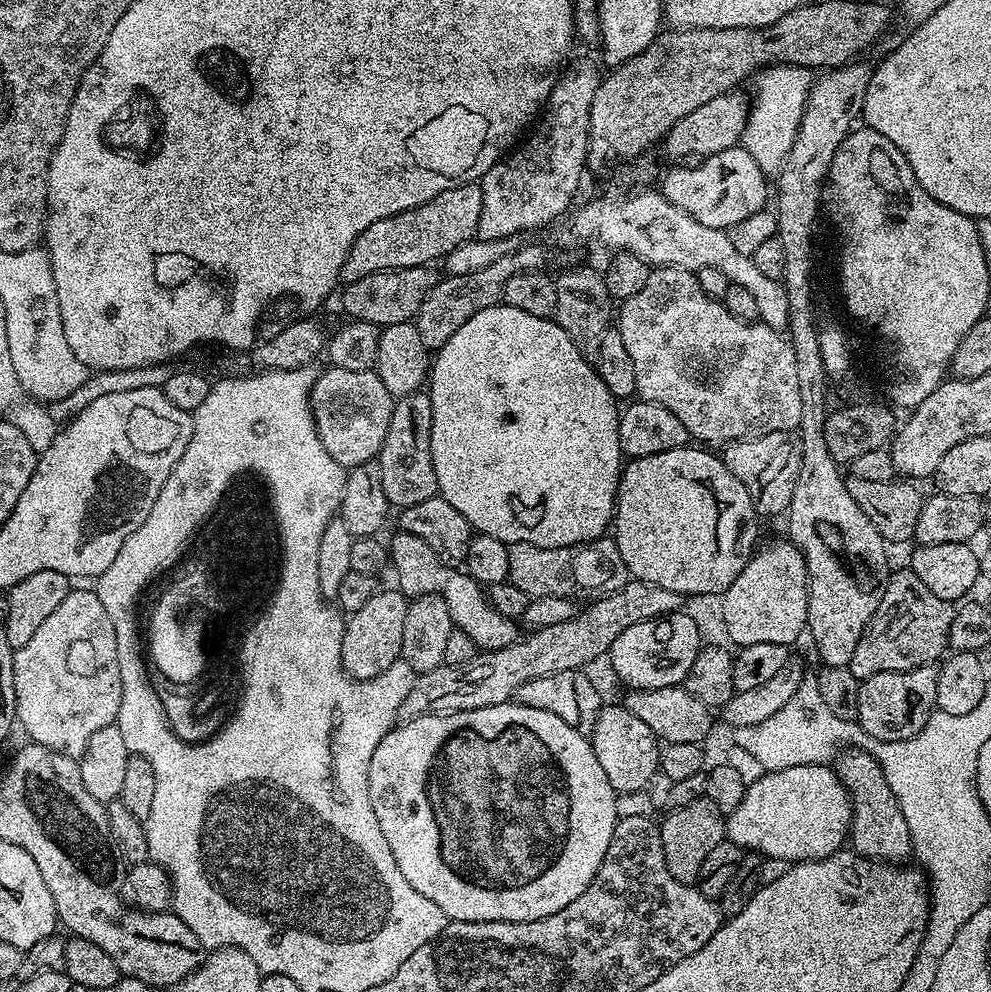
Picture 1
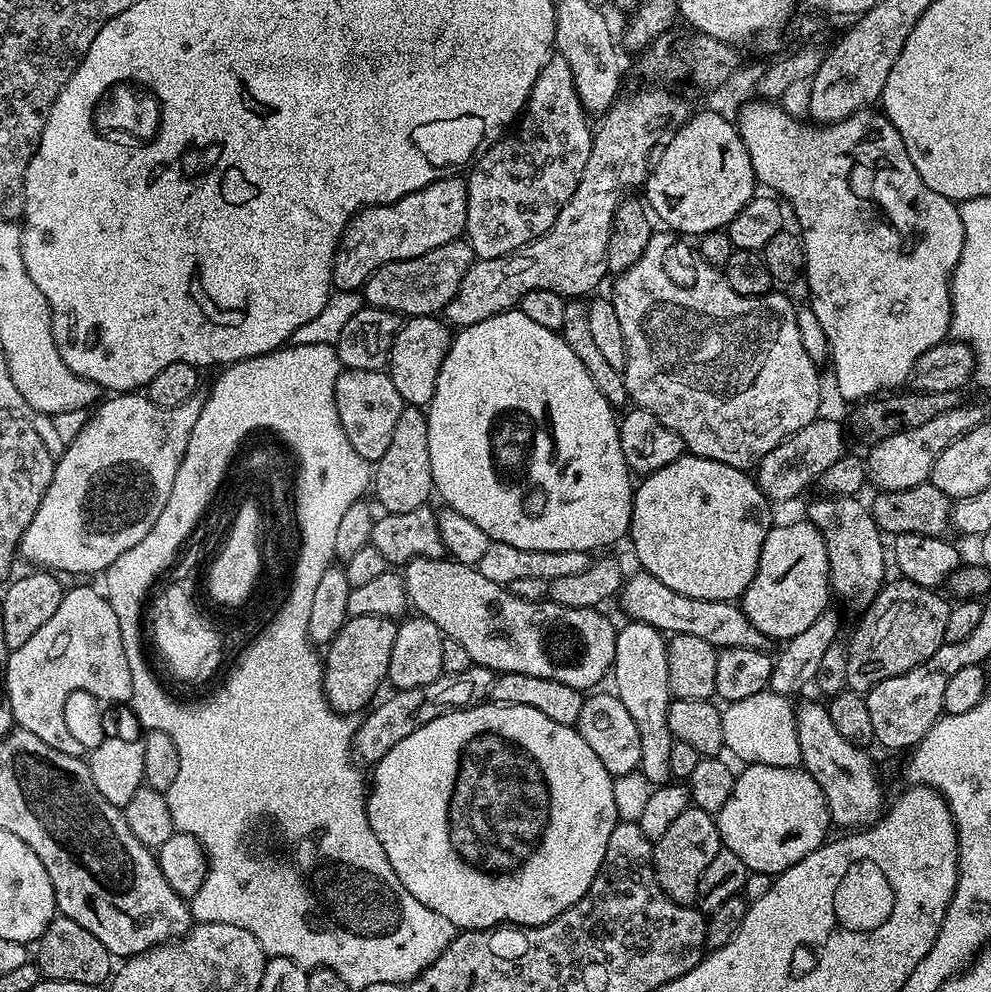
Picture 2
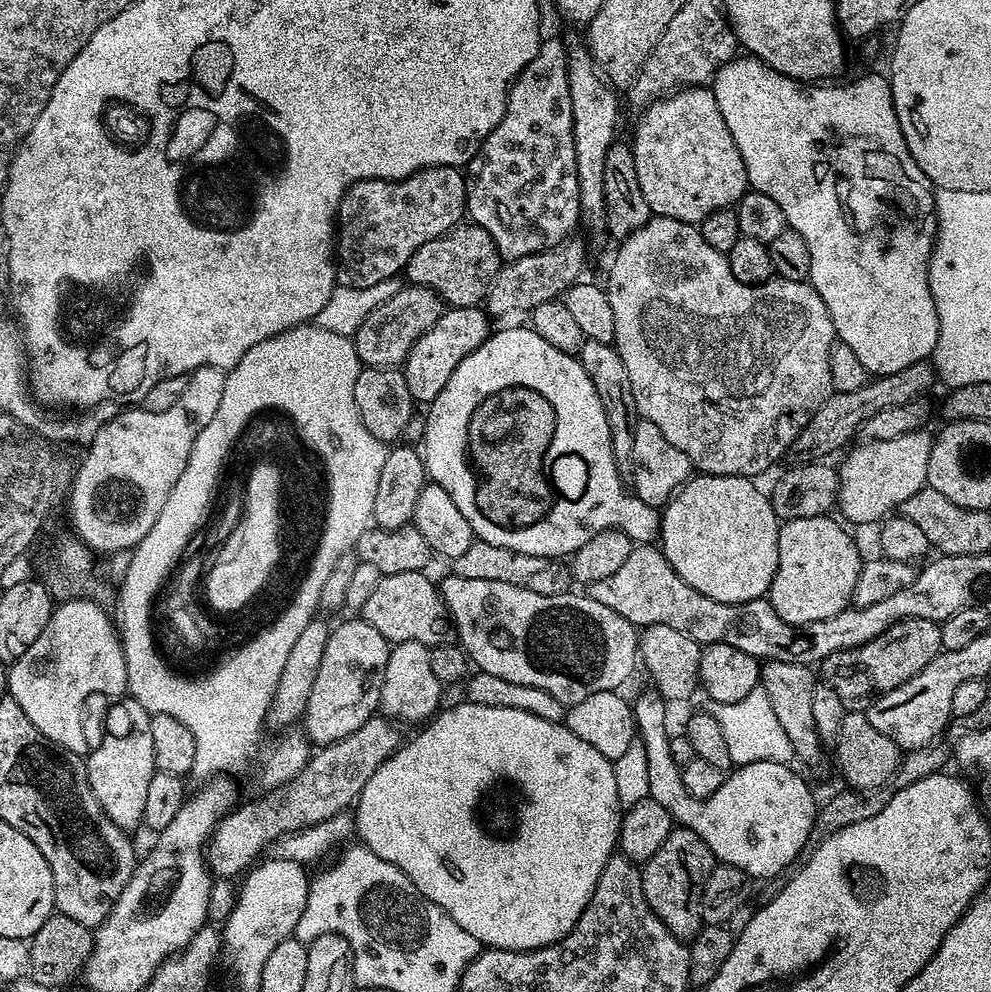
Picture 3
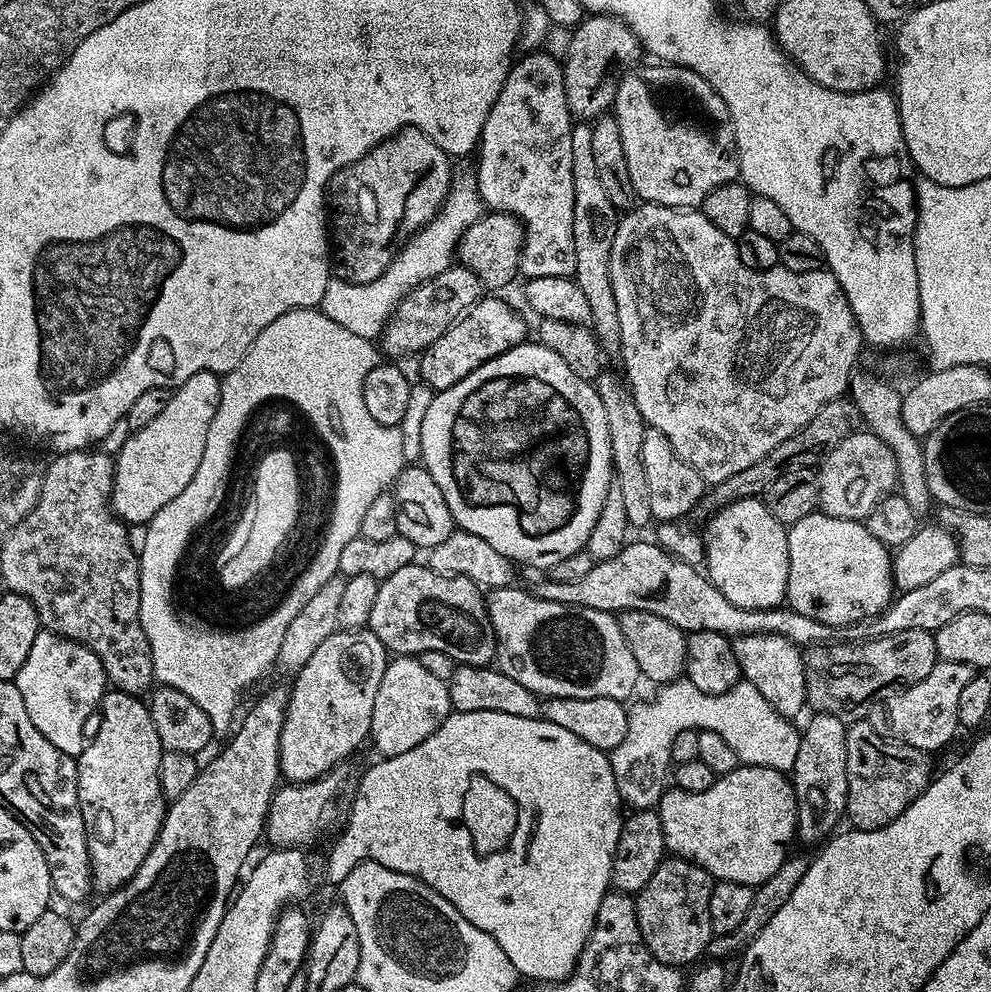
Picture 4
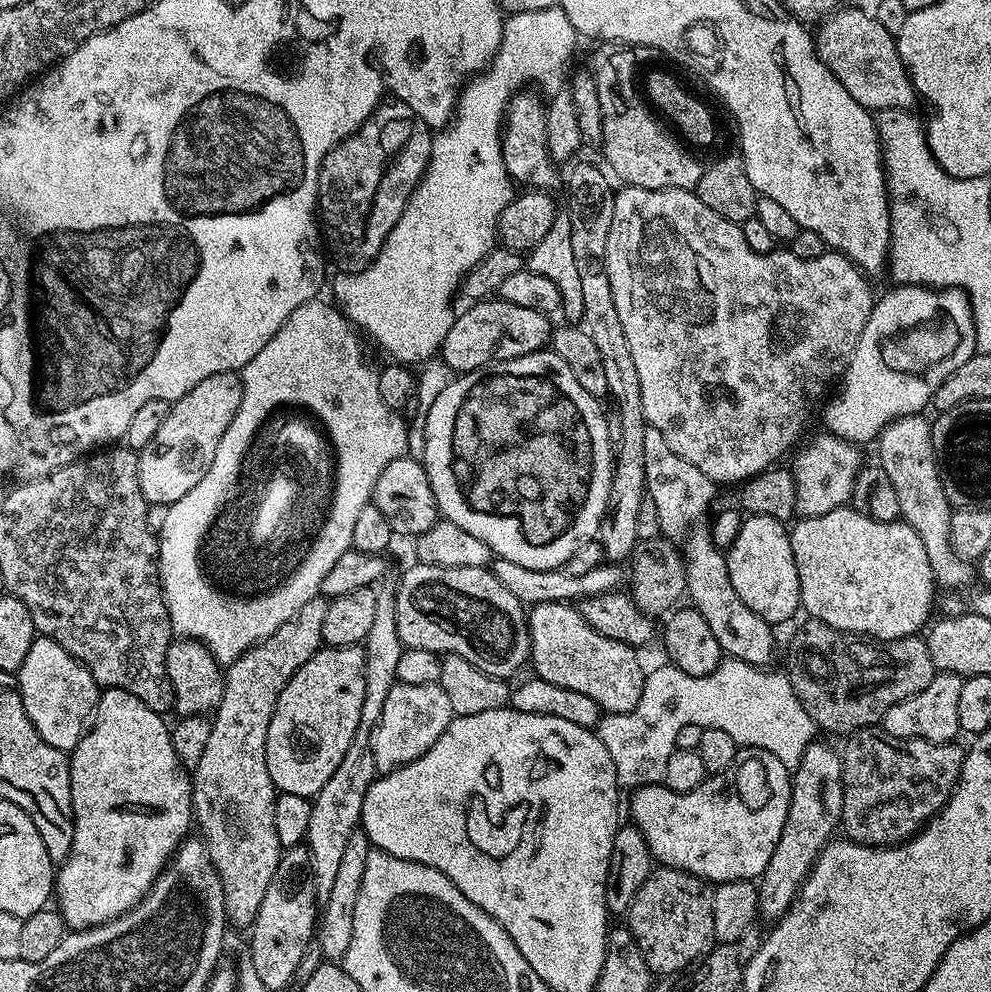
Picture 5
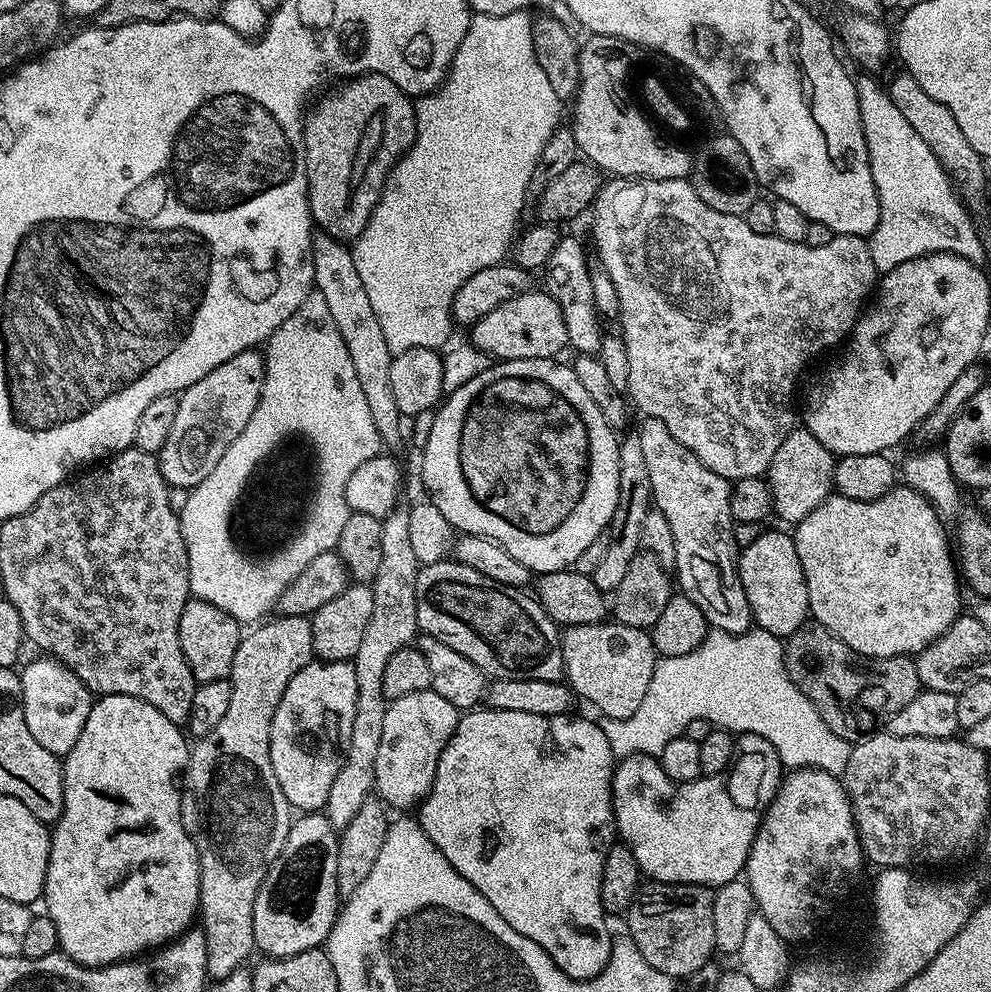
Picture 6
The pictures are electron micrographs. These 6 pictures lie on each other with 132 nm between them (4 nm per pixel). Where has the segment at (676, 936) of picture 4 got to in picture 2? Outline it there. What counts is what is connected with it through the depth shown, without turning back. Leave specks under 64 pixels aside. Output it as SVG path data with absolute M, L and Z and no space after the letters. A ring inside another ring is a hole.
M689 806L686 810L682 810L682 814L678 814L670 830L666 830L666 834L662 834L662 838L655 841L652 850L652 869L658 886L662 886L664 893L675 904L695 905L698 878L702 878L706 866L710 866L714 854L721 851L720 831L716 825L716 816L701 808Z

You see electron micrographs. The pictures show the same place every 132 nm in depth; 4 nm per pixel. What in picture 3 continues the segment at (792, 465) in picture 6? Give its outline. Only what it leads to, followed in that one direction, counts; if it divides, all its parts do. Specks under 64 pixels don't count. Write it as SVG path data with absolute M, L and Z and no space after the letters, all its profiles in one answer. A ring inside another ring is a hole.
M921 430L901 434L898 438L890 438L886 442L866 440L857 443L847 453L849 456L838 464L840 485L836 491L836 504L838 512L840 508L839 515L849 525L875 525L889 514L895 513L900 504L910 498L910 494L918 494L918 490L927 485L933 439L931 431L928 433L928 430Z

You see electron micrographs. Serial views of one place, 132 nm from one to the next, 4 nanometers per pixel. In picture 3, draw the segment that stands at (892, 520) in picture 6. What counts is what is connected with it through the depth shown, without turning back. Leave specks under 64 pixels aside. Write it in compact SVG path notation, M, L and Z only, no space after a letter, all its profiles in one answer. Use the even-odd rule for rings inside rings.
M827 515L794 518L781 523L778 534L778 570L772 585L768 587L766 598L782 622L803 626L837 616L843 608L852 604L862 555L847 532L849 529L839 519L832 519L831 515Z

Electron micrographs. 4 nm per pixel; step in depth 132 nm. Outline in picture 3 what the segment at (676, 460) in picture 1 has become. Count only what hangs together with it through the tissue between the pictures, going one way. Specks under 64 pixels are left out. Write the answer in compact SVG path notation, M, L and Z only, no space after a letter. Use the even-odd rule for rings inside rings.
M693 475L680 487L679 492L664 505L660 512L658 547L674 566L674 570L698 594L714 598L714 602L741 604L759 600L772 585L778 570L778 534L781 521L772 508L769 493L756 485L755 479L747 476Z

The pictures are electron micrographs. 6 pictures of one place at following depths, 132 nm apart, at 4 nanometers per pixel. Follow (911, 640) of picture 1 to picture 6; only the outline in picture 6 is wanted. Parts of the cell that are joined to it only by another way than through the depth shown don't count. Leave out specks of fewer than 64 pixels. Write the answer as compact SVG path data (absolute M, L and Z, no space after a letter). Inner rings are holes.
M806 622L784 645L784 665L788 677L810 698L818 710L822 722L849 742L855 742L865 734L887 725L888 719L902 706L914 702L920 693L920 679L916 661L911 656L891 656L874 660L860 656L846 642L842 642L821 624Z

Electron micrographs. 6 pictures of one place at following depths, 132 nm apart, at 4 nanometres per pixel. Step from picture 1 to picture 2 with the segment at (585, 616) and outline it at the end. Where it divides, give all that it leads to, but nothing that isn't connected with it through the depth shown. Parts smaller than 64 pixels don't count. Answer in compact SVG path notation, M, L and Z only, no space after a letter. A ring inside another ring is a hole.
M473 664L462 674L442 674L426 686L393 691L391 693L393 696L385 704L377 703L363 717L365 720L356 724L355 755L361 761L369 760L369 762L386 758L386 754L390 754L390 750L394 750L394 746L398 746L398 742L402 742L406 734L414 734L418 726L426 726L426 722L434 722L434 718L447 712L454 712L458 708L471 708L485 703L492 691L493 679L494 674L489 668L484 668L481 664Z

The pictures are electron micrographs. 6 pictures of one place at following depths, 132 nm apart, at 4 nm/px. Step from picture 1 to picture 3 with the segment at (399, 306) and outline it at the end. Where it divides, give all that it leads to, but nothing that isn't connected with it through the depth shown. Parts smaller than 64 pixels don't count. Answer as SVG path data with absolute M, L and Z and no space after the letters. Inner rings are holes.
M461 222L446 235L426 242L426 246L418 246L404 267L403 275L408 276L409 285L433 288L445 305L475 308L487 297L488 287L501 267L500 251L494 246L494 238L476 224Z

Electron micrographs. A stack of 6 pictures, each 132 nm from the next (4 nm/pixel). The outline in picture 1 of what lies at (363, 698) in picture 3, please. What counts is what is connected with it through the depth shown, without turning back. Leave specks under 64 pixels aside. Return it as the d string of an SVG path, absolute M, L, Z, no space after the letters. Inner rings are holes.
M389 586L385 592L384 589L377 590L362 606L362 610L347 617L342 638L342 666L355 680L374 678L382 674L382 670L390 670L392 663L401 659L402 630L409 603L409 597Z

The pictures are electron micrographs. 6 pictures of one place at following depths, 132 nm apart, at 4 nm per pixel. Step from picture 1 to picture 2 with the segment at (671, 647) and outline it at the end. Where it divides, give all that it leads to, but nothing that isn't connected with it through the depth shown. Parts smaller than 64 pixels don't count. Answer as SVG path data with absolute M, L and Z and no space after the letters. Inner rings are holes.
M639 622L625 623L625 628L621 627L616 633L616 657L612 663L612 671L610 673L611 679L616 679L616 688L614 687L614 695L622 702L622 706L626 706L627 712L630 714L630 718L634 718L634 726L638 726L638 742L642 742L642 758L640 759L639 772L642 773L645 778L654 786L669 783L672 780L670 774L670 746L672 745L673 738L670 734L670 726L668 725L668 706L673 699L672 691L668 685L668 667L666 666L666 658L668 657L668 640L665 633L660 632L654 626L649 624L642 624Z

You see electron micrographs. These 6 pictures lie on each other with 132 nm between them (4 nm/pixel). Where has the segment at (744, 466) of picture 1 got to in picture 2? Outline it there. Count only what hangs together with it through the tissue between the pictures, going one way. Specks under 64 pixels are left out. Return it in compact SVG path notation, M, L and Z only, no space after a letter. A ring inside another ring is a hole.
M818 418L810 422L810 426L798 430L793 436L786 438L778 446L774 446L774 450L770 450L770 454L763 456L755 465L754 479L769 501L794 499L799 492L806 491L811 484L813 487L822 473L830 470L830 466L834 466L838 458L846 455L845 425L841 421L840 425L836 420L824 419Z

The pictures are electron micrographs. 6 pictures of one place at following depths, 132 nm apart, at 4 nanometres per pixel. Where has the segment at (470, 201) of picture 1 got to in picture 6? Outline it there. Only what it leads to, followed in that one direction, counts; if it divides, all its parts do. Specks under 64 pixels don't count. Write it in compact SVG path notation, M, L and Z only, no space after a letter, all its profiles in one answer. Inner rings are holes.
M365 72L336 86L333 92L325 91L325 96L316 105L311 105L304 121L308 209L312 211L313 225L325 235L354 242L370 222L375 206L381 200L388 173L416 141L416 105L413 97L381 72Z

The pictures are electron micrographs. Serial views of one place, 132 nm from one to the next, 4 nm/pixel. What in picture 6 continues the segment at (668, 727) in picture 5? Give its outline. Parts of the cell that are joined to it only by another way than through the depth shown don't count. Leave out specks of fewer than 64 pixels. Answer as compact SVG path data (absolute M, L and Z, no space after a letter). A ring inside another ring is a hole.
M753 626L742 634L712 630L698 650L690 650L690 654L681 656L660 656L650 678L650 687L638 705L638 710L634 710L634 714L625 720L599 717L600 729L602 734L606 734L606 742L610 742L613 757L633 756L636 752L659 757L660 752L666 750L666 742L687 733L690 722L707 720L709 725L733 734L749 732L766 738L766 742L778 750L778 758L785 769L821 768L840 776L846 770L846 762L850 762L852 744L846 738L834 734L834 730L822 722L810 698L806 698L806 694L794 686L784 665L784 645L785 641L781 637Z

